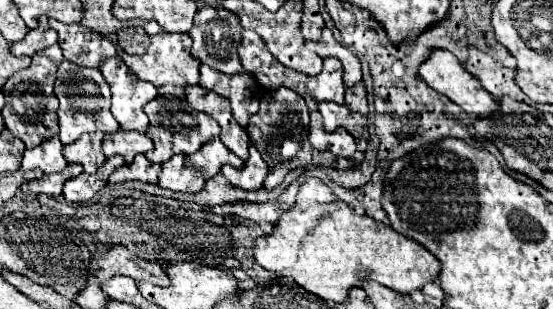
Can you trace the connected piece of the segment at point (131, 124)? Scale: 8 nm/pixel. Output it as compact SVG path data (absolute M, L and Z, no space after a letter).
M121 58L105 60L101 64L101 74L111 86L111 112L121 124L121 130L147 132L149 118L143 112L143 106L155 98L149 98L149 90L155 94L155 86L135 78L135 74L125 66L125 62L121 62Z

